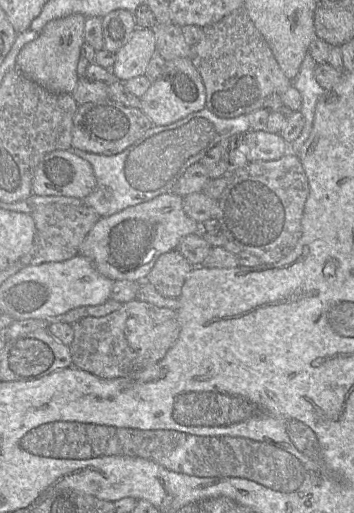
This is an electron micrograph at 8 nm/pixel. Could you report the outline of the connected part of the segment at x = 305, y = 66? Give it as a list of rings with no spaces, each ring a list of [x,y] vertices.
[[[307,52],[297,76],[292,81],[293,86],[302,96],[300,112],[304,116],[304,127],[296,142],[302,141],[308,135],[309,131],[312,130],[317,102],[326,92],[315,79],[315,66],[315,61],[310,53]]]

